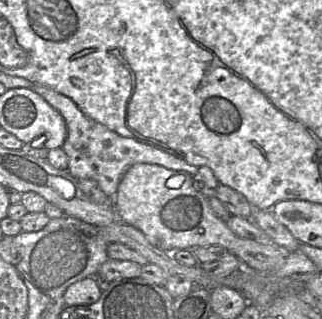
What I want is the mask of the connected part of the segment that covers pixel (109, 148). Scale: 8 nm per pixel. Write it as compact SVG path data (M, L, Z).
M31 84L29 88L46 100L65 120L67 136L62 149L68 157L69 173L76 179L96 181L111 200L117 192L122 176L135 164L156 164L168 169L187 172L191 176L196 174L198 167L183 159L133 138L123 137L92 120L69 97L39 84Z

